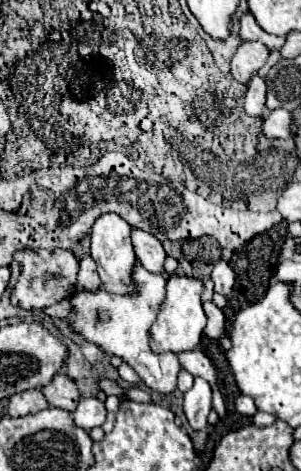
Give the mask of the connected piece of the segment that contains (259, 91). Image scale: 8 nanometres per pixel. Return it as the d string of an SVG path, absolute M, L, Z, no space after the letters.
M254 75L248 83L248 93L244 97L244 111L252 117L266 117L266 83L260 75Z

